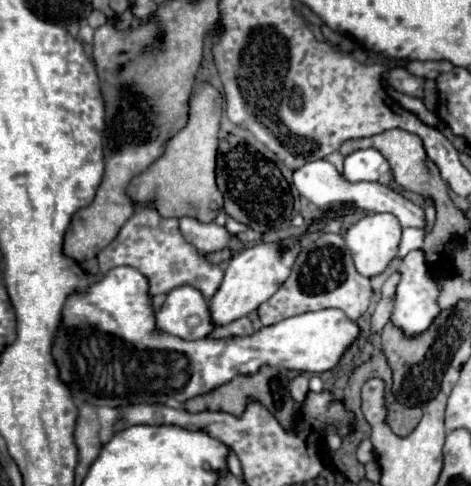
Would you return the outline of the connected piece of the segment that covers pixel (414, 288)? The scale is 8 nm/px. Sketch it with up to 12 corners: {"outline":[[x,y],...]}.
{"outline":[[424,252],[400,262],[390,322],[412,338],[442,312],[438,296],[452,276],[448,260]]}

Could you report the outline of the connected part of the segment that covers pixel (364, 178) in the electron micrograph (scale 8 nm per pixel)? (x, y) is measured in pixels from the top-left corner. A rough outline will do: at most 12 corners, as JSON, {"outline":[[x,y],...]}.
{"outline":[[376,148],[344,160],[348,182],[380,182],[389,164]]}

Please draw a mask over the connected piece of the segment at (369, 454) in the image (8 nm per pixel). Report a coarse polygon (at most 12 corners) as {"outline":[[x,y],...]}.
{"outline":[[370,440],[360,442],[356,458],[362,464],[374,460]]}

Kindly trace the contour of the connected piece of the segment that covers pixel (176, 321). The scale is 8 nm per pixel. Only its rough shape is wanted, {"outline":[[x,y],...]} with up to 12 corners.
{"outline":[[174,288],[156,312],[158,328],[184,340],[214,330],[208,300]]}

